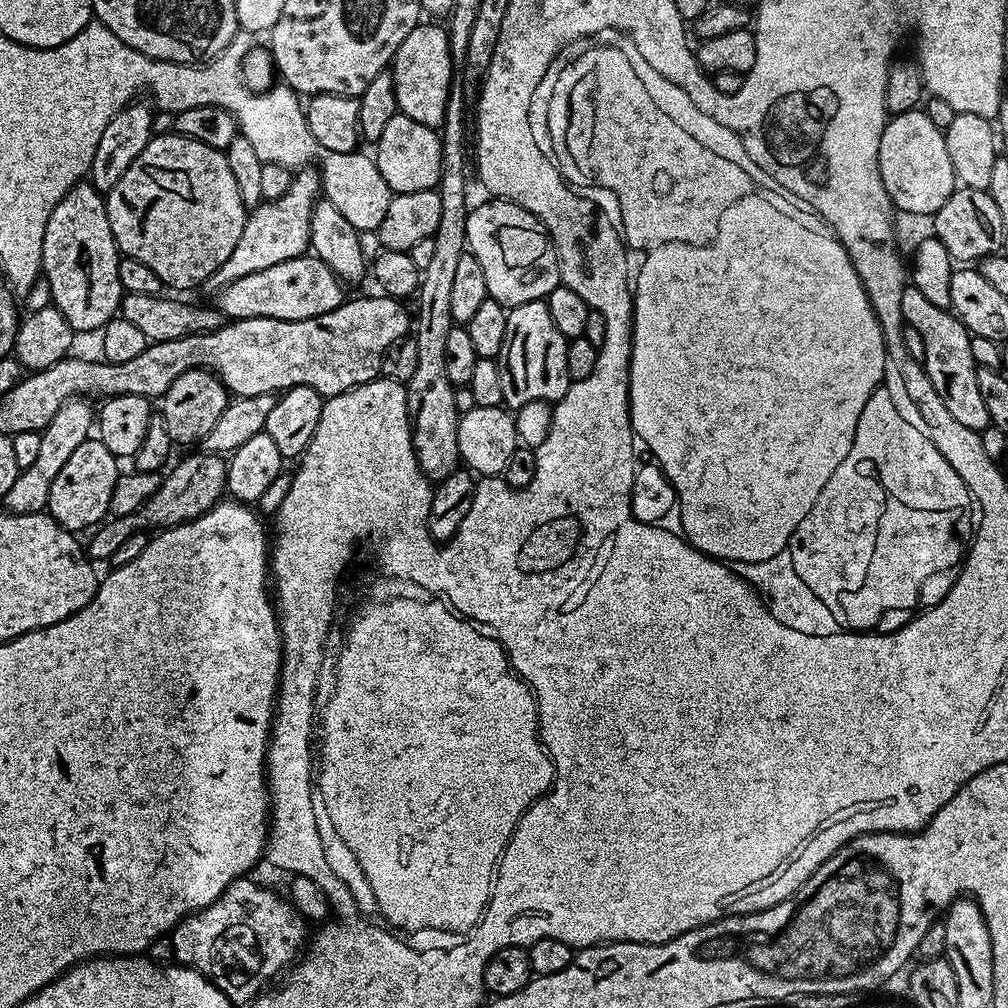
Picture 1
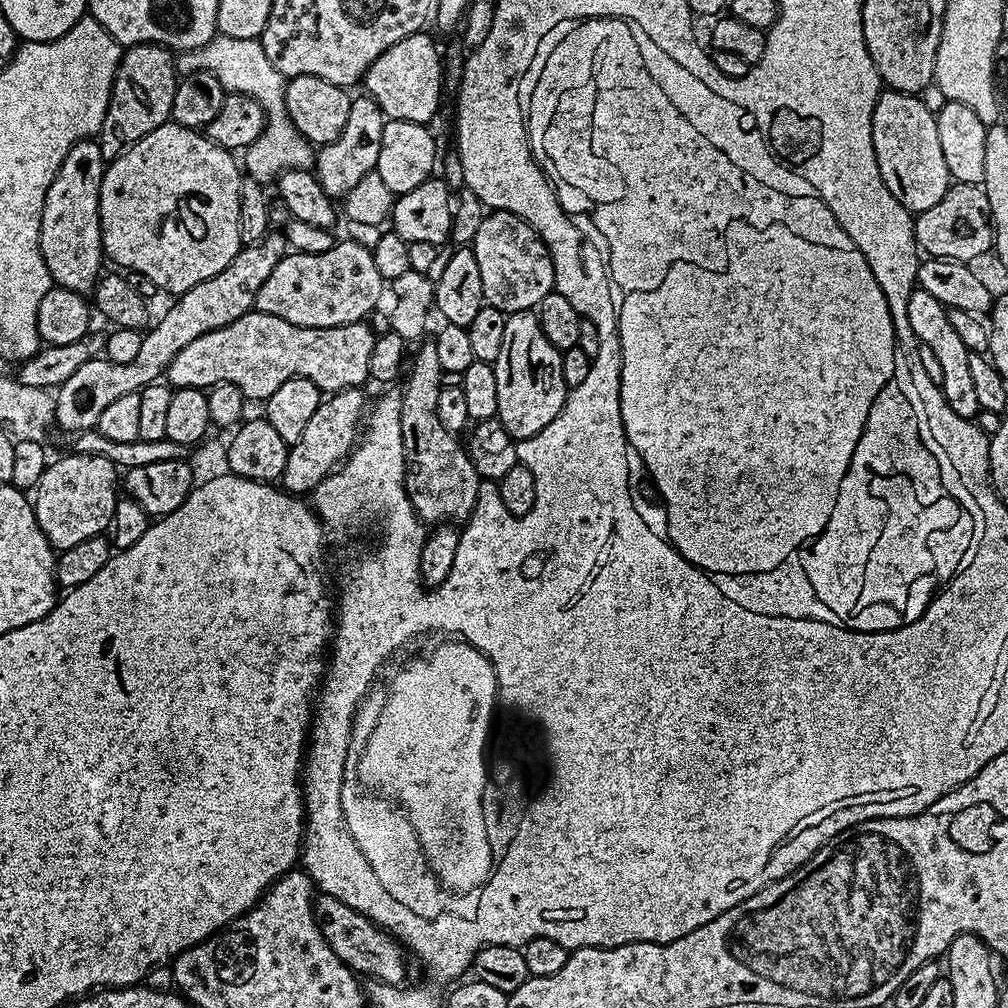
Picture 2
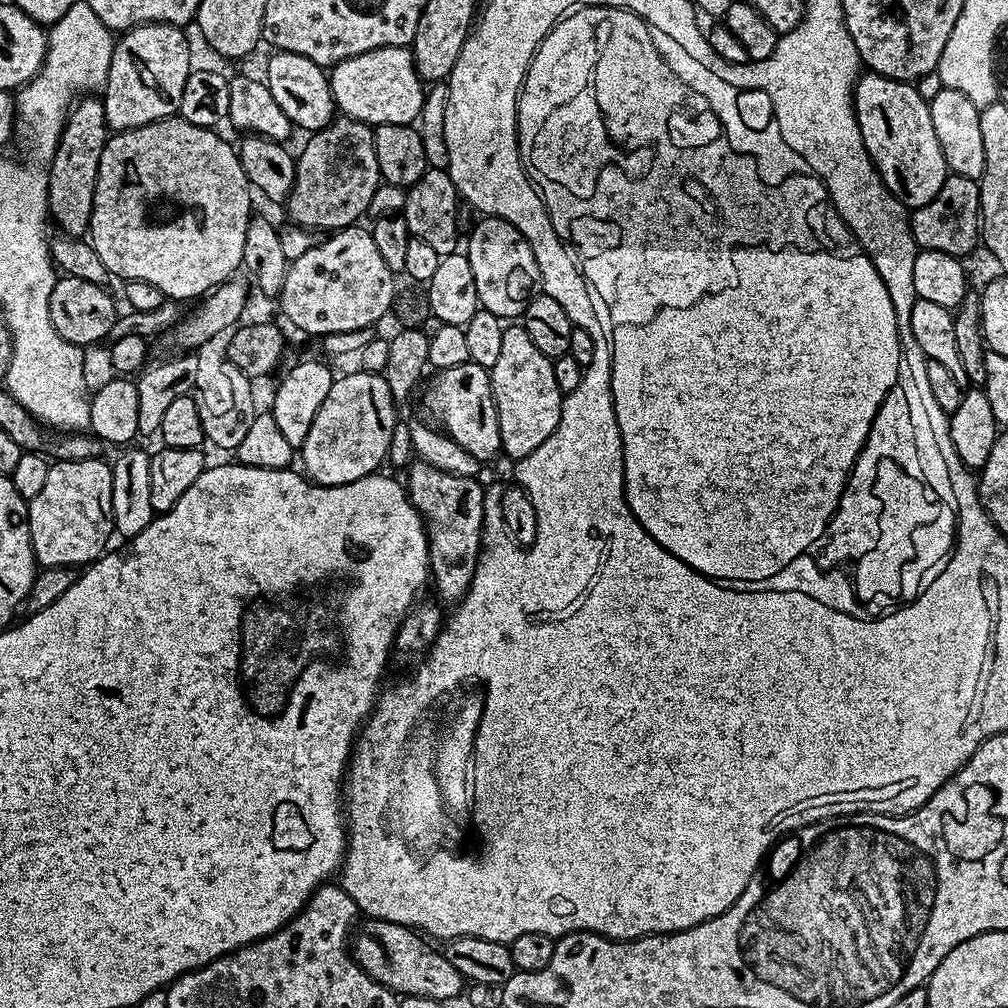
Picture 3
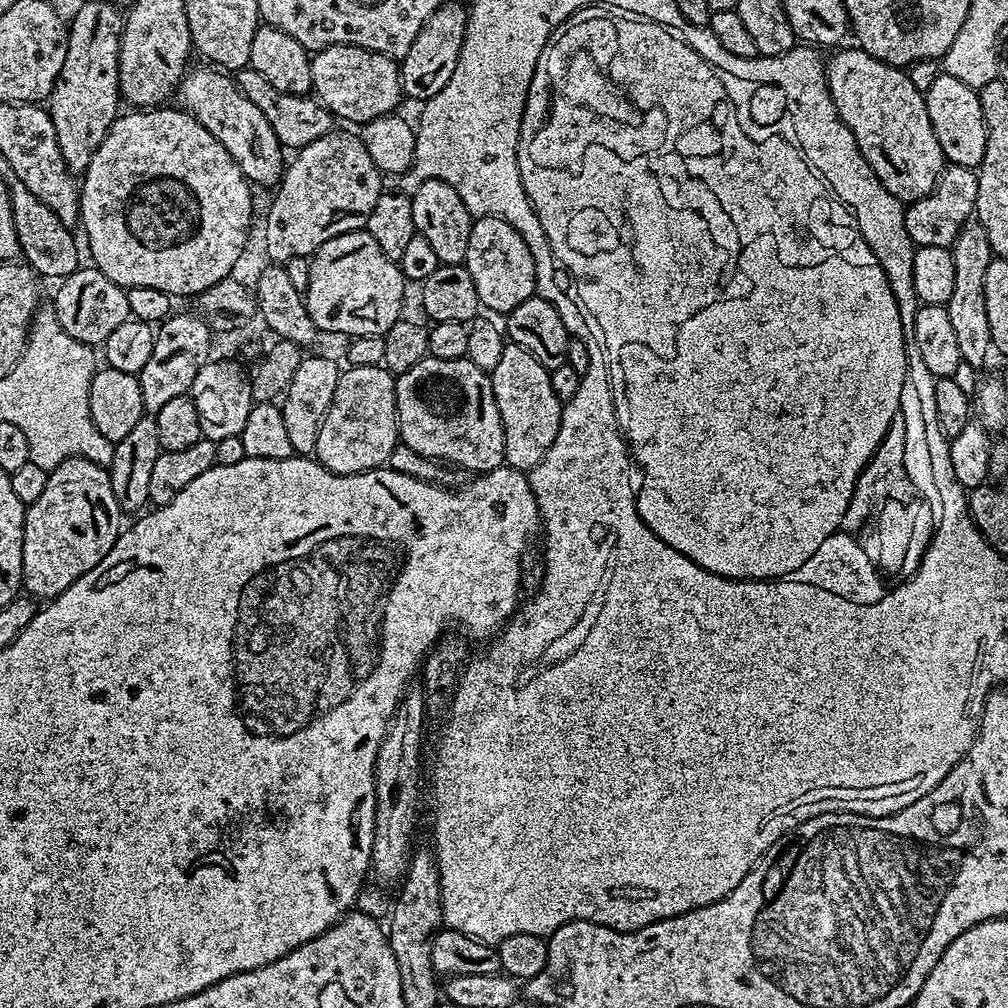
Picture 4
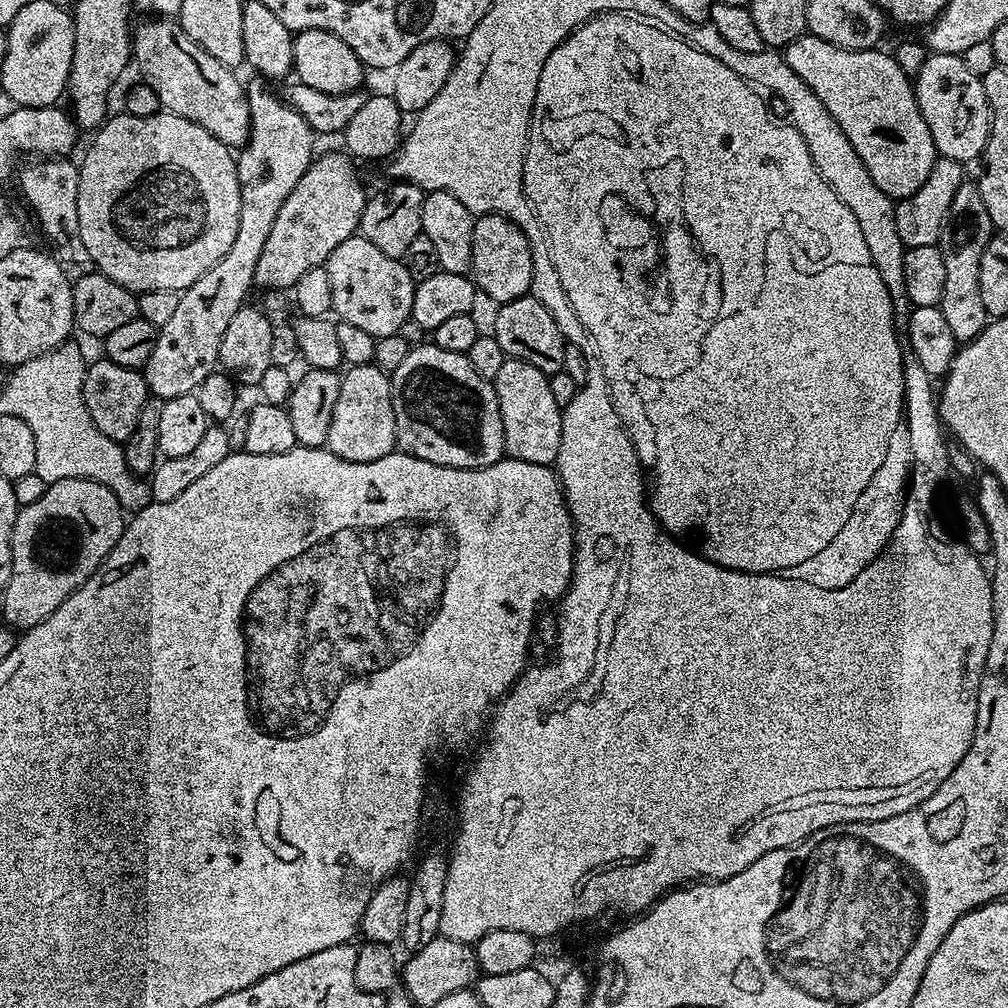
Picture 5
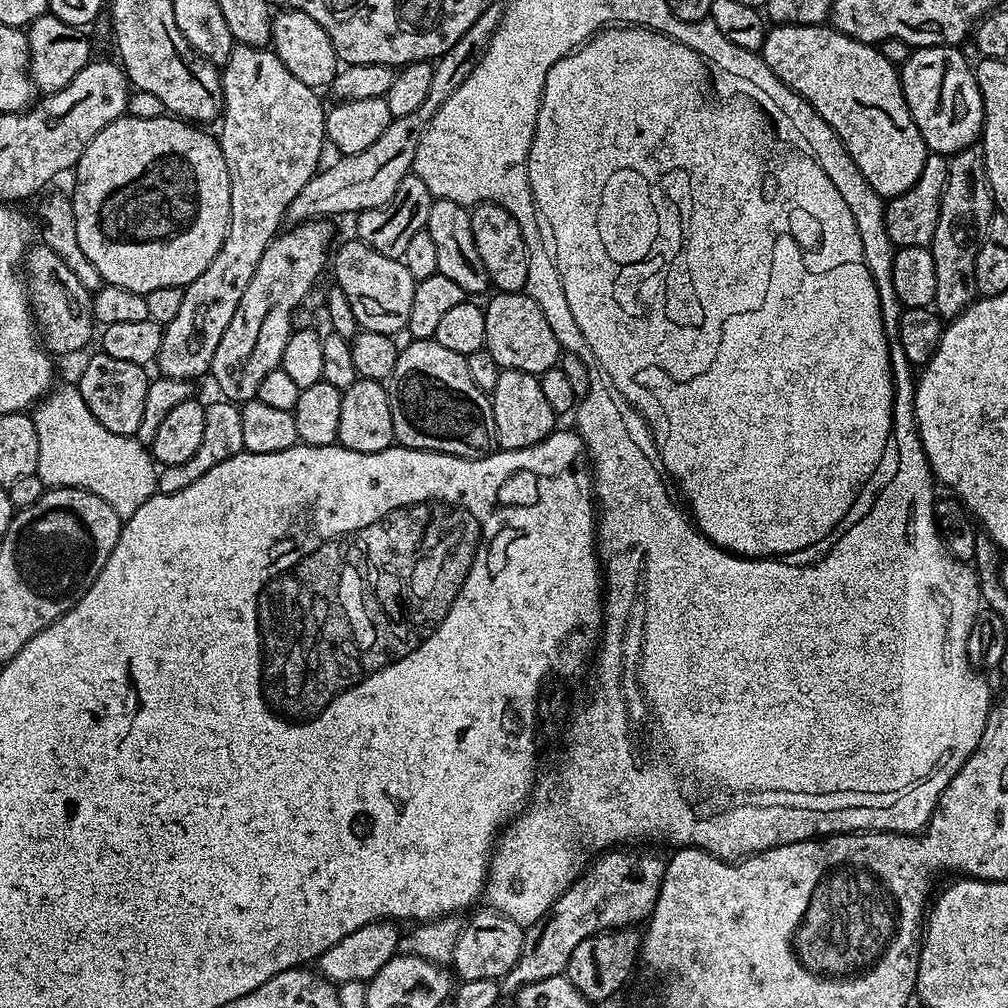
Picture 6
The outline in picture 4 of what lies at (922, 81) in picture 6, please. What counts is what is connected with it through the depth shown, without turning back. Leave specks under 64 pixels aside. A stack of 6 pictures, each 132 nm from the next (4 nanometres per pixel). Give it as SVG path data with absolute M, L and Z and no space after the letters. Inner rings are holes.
M942 74L934 78L934 86L930 86L926 99L930 122L934 126L938 146L942 146L945 161L948 164L966 166L973 170L979 169L982 158L986 154L988 131L984 125L977 89L966 86L966 82L958 82L958 78Z

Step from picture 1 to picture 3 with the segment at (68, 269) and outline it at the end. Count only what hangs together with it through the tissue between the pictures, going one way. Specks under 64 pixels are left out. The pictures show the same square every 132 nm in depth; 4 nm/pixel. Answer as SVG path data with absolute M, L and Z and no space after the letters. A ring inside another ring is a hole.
M80 98L73 103L68 121L60 135L54 158L47 165L48 211L54 224L65 236L83 237L89 231L94 206L94 190L98 182L98 166L102 150L110 139L110 129L100 98Z

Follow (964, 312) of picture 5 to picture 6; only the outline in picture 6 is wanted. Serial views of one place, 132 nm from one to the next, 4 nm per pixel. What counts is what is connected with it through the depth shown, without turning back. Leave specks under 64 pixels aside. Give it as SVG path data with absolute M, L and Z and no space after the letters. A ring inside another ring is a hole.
M979 147L963 148L947 157L946 186L942 190L938 222L934 226L934 238L930 245L934 260L934 271L937 279L937 292L934 294L933 305L937 316L951 318L960 315L977 299L976 279L974 278L974 262L976 249L980 247L982 221L990 208L990 189L988 175L984 170L984 154Z

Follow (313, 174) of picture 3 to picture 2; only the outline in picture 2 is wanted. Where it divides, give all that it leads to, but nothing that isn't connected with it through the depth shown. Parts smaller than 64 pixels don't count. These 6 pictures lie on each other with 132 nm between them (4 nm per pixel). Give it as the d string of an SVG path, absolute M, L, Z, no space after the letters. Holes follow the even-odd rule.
M367 94L357 95L350 106L350 118L346 118L346 127L333 144L325 144L315 153L314 171L322 190L333 198L347 197L354 186L366 178L366 174L376 171L378 149L382 147L382 130L385 122L384 111Z

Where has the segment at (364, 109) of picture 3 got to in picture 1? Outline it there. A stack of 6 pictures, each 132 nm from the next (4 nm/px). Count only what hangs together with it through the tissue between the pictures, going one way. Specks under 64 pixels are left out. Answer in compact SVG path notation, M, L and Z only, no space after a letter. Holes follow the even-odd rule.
M428 23L432 24L417 24L414 30L410 30L410 34L406 34L406 38L402 38L402 46L398 46L390 71L394 78L399 115L414 118L414 122L422 122L422 126L439 129L444 122L450 86L454 82L454 65L447 31L441 25L440 28L436 25L439 23Z

